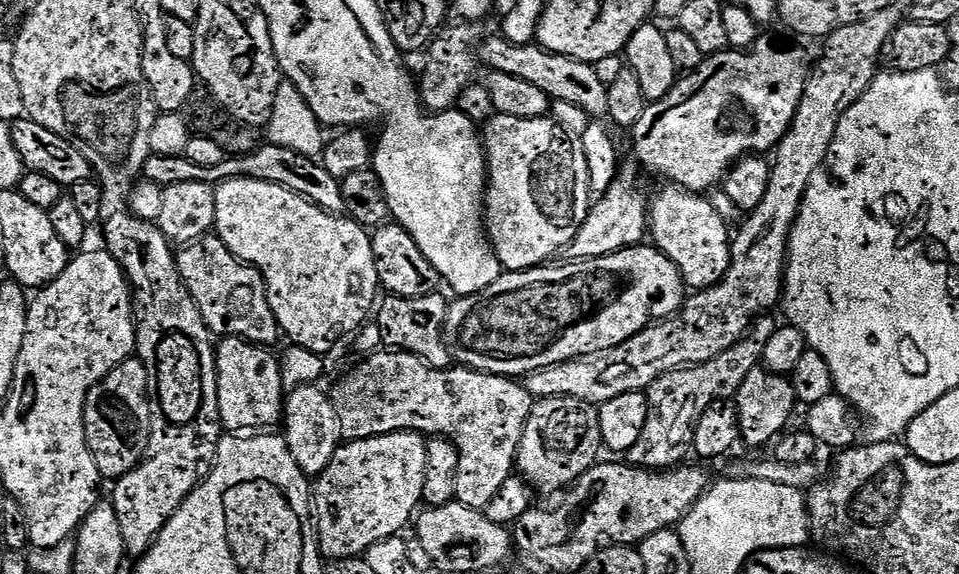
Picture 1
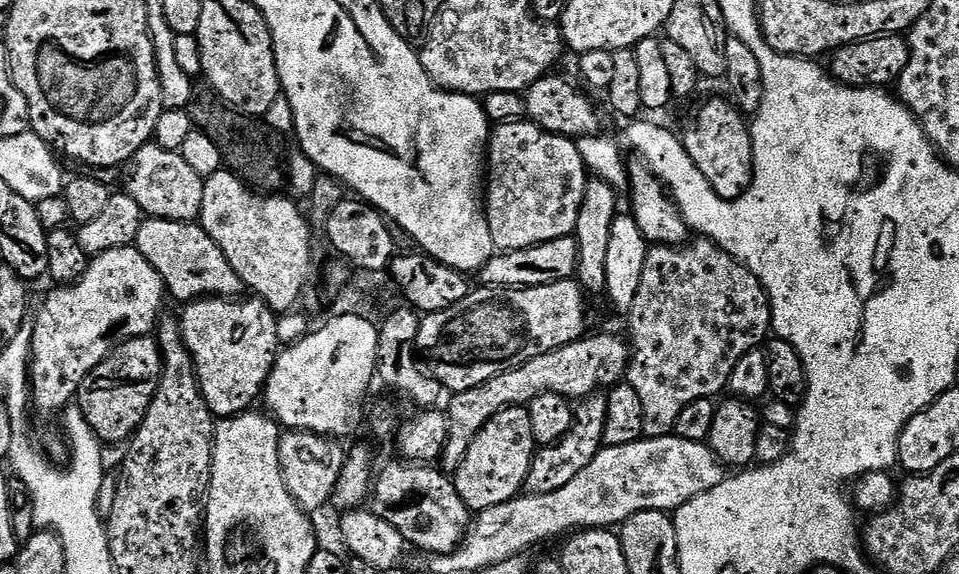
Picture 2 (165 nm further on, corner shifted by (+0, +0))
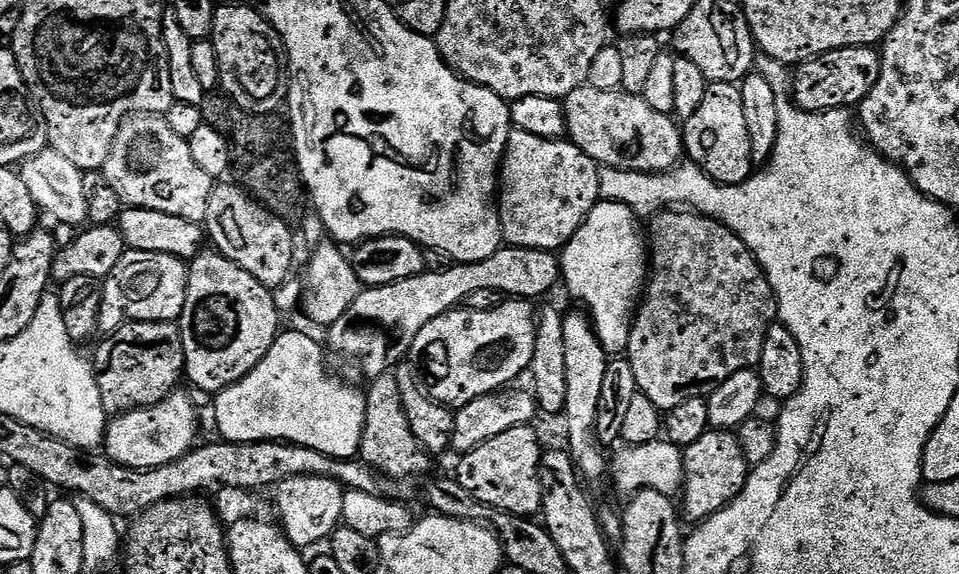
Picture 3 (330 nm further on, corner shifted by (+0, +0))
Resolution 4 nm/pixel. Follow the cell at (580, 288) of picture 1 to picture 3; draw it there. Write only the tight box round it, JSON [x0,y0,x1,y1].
[410,298,538,410]

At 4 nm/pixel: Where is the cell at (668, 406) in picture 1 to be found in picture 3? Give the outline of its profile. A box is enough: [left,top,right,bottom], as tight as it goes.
[626,210,778,414]

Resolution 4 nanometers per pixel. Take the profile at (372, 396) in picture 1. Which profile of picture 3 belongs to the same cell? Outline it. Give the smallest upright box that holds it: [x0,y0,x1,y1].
[454,426,544,517]

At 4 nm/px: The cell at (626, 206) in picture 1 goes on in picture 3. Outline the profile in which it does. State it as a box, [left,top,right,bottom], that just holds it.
[326,246,561,378]

